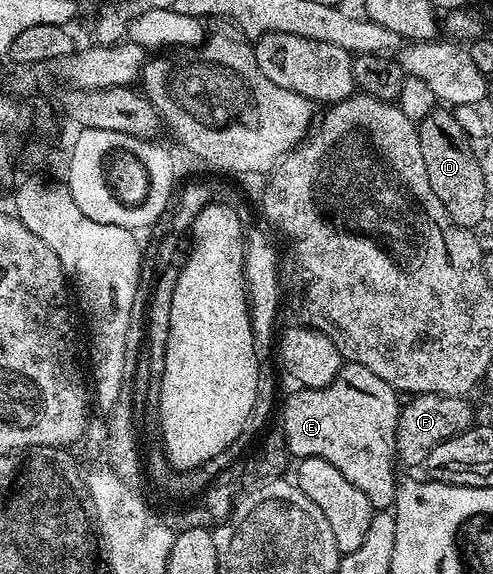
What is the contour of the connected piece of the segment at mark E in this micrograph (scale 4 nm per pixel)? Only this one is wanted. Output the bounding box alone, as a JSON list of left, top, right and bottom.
[281,363,402,511]

